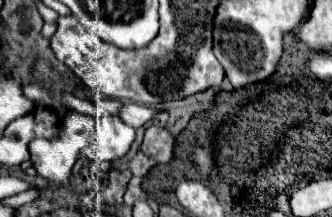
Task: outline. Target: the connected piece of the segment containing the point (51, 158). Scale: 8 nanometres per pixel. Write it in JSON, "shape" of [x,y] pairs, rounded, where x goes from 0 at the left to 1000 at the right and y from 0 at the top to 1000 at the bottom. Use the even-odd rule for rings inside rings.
{"shape":[[[217,512],[193,548],[193,604],[181,604],[169,641],[96,641],[84,696],[102,779],[133,825],[205,834],[241,687],[253,687],[277,641],[283,576],[283,539]]]}

